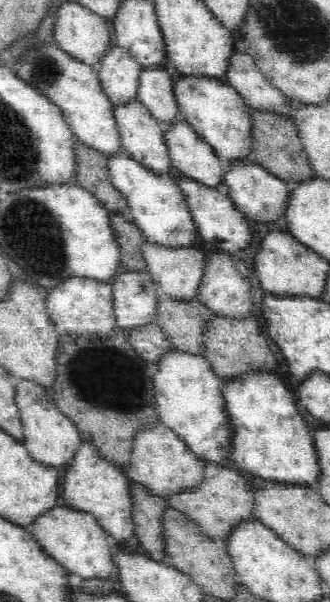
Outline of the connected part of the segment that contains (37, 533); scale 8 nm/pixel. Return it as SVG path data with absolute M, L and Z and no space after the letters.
M55 504L35 517L28 530L44 552L69 573L75 573L83 579L98 577L115 580L115 567L110 556L112 541L90 513Z

